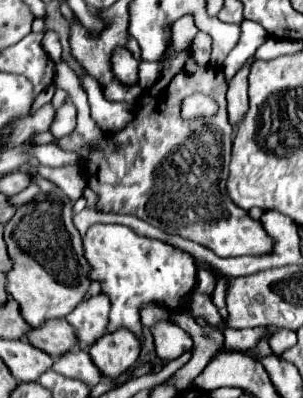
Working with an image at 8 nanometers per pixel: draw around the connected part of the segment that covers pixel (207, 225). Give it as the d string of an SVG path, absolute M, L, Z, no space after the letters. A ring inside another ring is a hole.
M181 52L169 62L161 62L163 70L157 80L157 84L143 92L143 98L139 100L137 116L127 128L115 134L105 134L101 128L93 122L89 114L89 102L87 94L79 86L77 74L67 66L67 62L55 64L55 84L69 92L71 102L77 108L77 128L73 134L59 140L59 146L63 150L75 150L85 160L85 176L87 186L99 196L97 210L101 212L115 212L115 214L131 214L135 218L141 218L169 234L177 234L189 240L195 240L209 250L213 250L217 256L255 256L255 254L269 254L271 252L271 236L263 230L261 220L253 220L243 208L239 208L225 190L225 180L229 176L229 162L231 162L231 146L233 146L233 126L227 120L227 102L225 102L225 74L217 66L199 66L191 52ZM193 92L209 94L217 100L219 112L217 116L209 120L199 122L185 122L179 116L181 100Z

